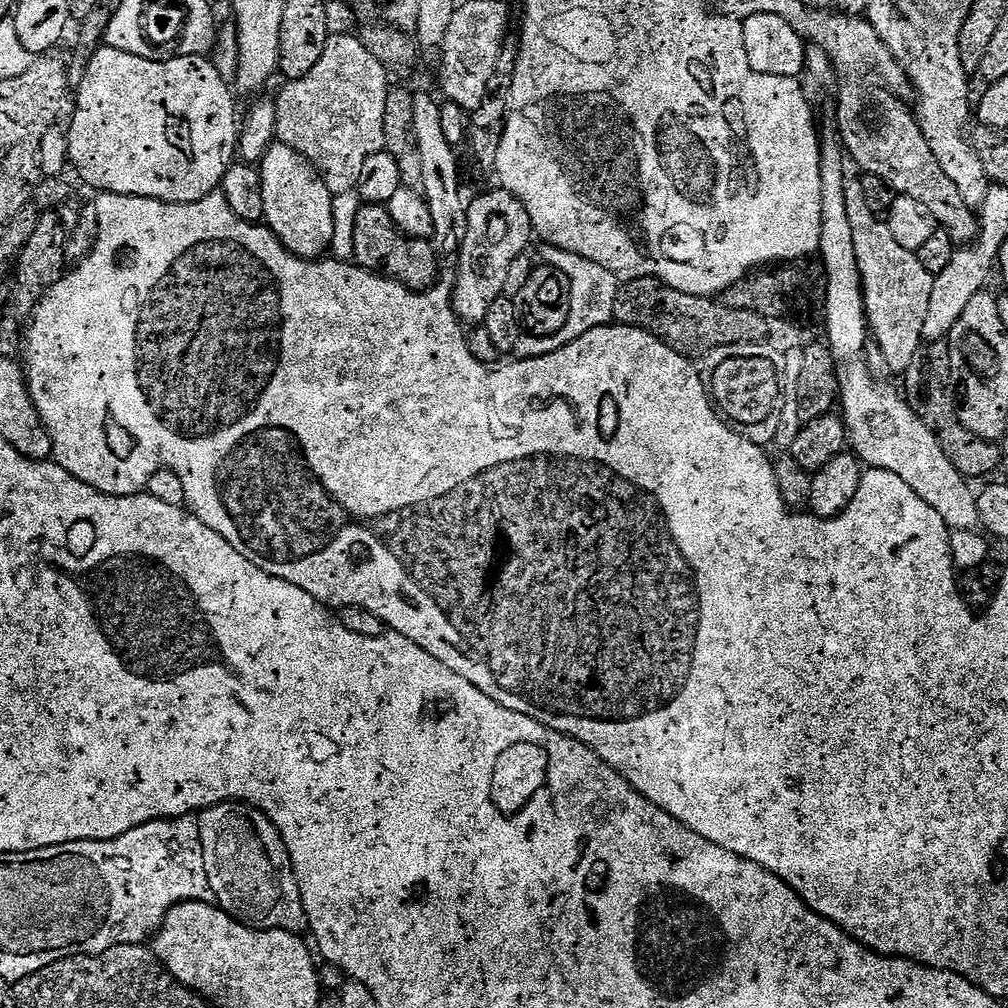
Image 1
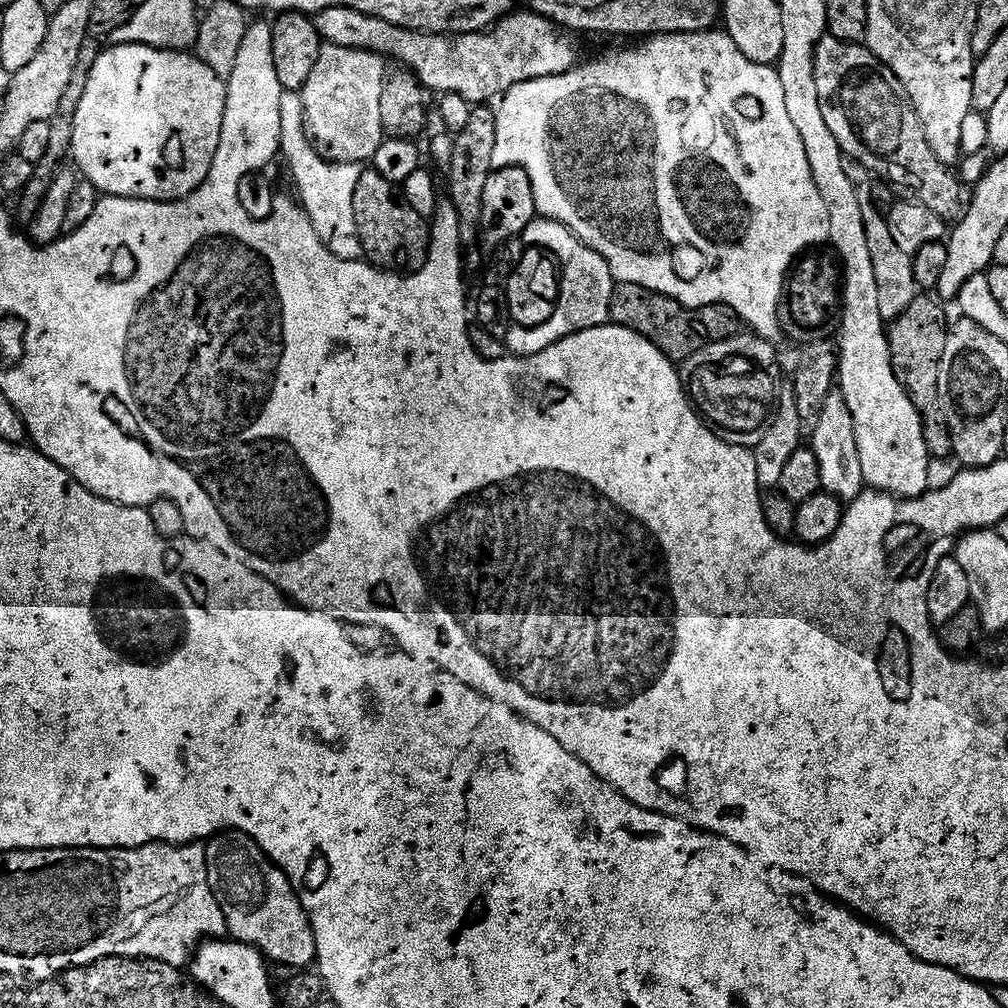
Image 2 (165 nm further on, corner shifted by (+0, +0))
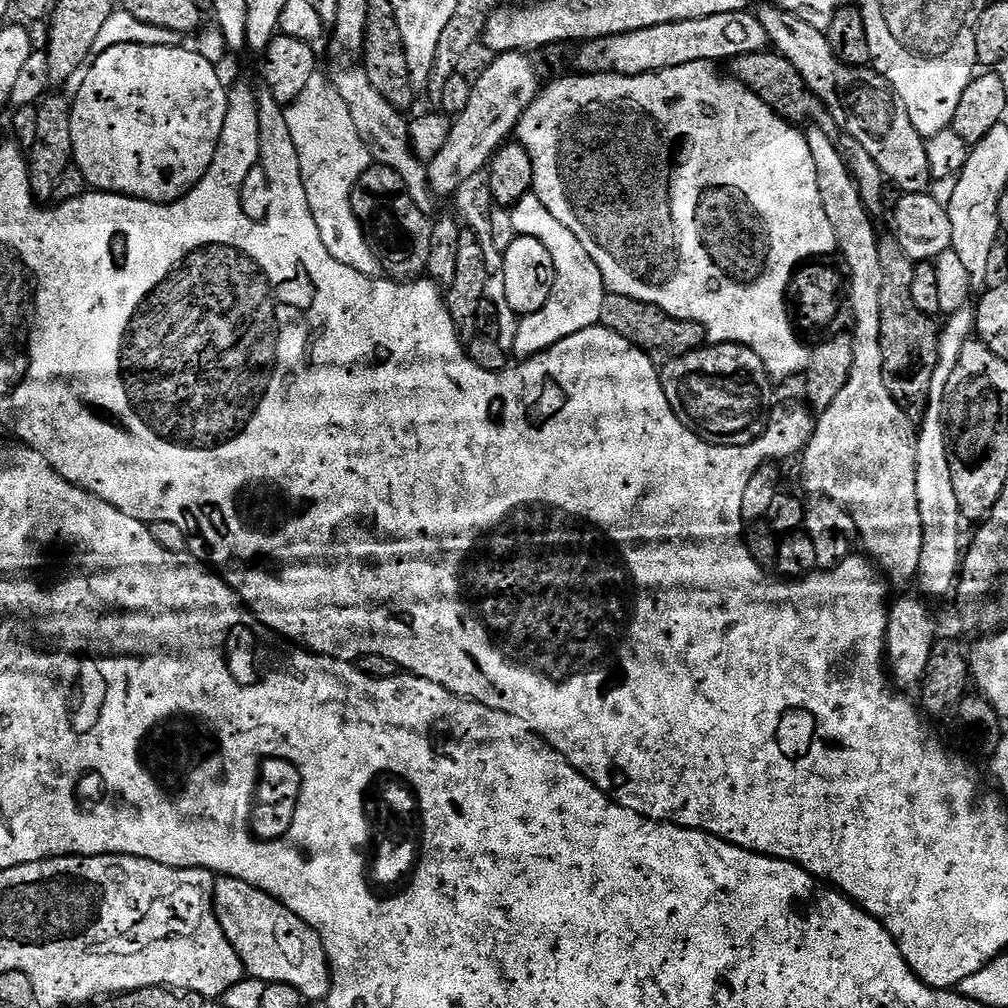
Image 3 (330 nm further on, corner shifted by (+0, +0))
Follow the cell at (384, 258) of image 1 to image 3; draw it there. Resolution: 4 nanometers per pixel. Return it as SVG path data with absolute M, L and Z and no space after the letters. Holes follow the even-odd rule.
M373 163L356 183L356 192L364 199L358 215L364 236L372 253L380 259L380 267L389 277L412 282L427 273L433 221L429 213L418 210L414 198L406 190L406 182L390 166Z

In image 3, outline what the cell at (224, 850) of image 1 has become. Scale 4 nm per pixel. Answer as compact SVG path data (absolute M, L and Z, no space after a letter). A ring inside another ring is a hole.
M220 876L215 881L215 908L218 922L225 931L226 938L244 964L244 971L251 979L263 980L265 985L285 984L294 986L305 1001L327 1001L332 991L332 965L328 963L328 955L322 946L320 936L298 914L294 914L285 904L278 902L270 894L250 886L250 882L242 882L233 876Z

